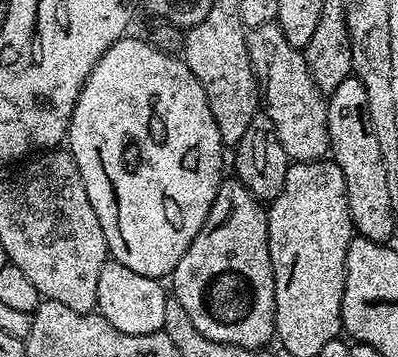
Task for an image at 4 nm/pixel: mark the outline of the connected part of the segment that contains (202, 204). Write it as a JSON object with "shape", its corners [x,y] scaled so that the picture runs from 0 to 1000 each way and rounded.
{"shape":[[[314,101],[299,106],[291,120],[271,137],[246,168],[246,179],[236,179],[236,190],[226,202],[226,213],[211,227],[206,258],[191,283],[191,300],[181,317],[181,342],[171,350],[171,381],[166,389],[166,417],[186,437],[186,448],[196,459],[196,482],[206,493],[206,504],[216,515],[216,549],[226,549],[226,571],[236,571],[236,605],[246,605],[246,627],[256,627],[256,650],[266,661],[266,683],[271,686],[271,709],[284,725],[307,739],[317,739],[317,751],[327,751],[327,762],[347,762],[347,773],[377,773],[394,784],[420,782],[447,739],[447,728],[457,728],[457,717],[467,717],[467,695],[477,695],[477,683],[487,672],[487,661],[497,661],[497,650],[508,639],[508,627],[518,616],[518,605],[528,594],[528,571],[538,571],[538,549],[543,529],[553,521],[563,476],[563,429],[568,412],[563,395],[548,381],[548,347],[538,347],[538,325],[528,314],[528,291],[518,280],[518,258],[508,258],[508,235],[497,235],[497,213],[487,213],[487,202],[477,202],[477,190],[462,176],[460,160],[420,151],[397,134],[387,134],[379,115],[352,106],[332,106],[334,101]]]}

